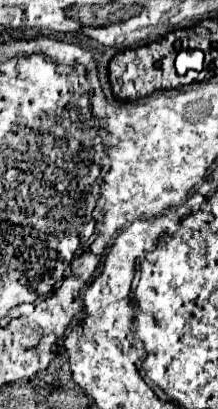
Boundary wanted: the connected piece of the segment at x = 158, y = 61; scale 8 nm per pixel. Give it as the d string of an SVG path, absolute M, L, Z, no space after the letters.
M173 31L165 35L161 41L139 47L139 49L127 49L117 53L109 63L109 83L119 101L135 101L141 97L147 97L159 89L173 89L181 87L181 77L175 71L175 57L181 49L187 45L183 43L183 35L189 35L191 31Z

